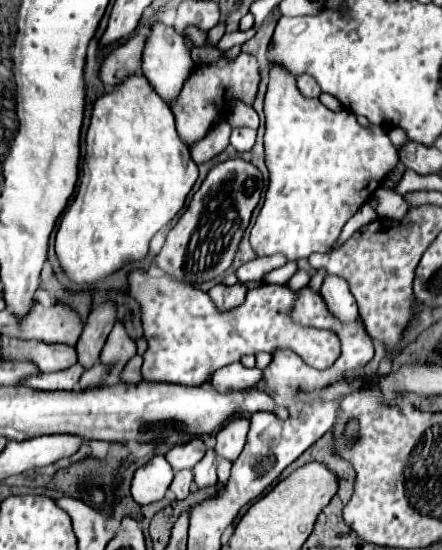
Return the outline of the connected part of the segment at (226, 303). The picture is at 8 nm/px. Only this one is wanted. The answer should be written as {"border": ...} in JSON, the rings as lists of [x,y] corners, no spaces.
{"border":[[[241,282],[233,284],[233,286],[217,284],[209,290],[209,296],[217,304],[217,308],[221,308],[221,310],[229,310],[229,308],[239,306],[245,300],[245,294],[247,294],[247,286]]]}

